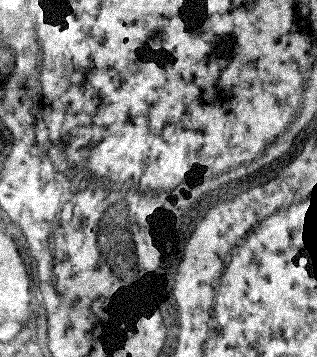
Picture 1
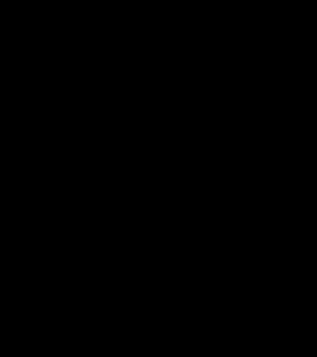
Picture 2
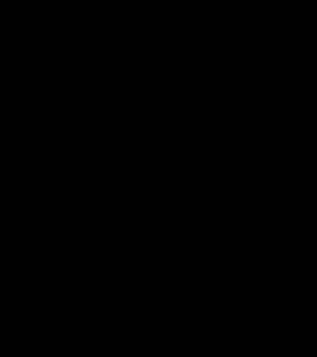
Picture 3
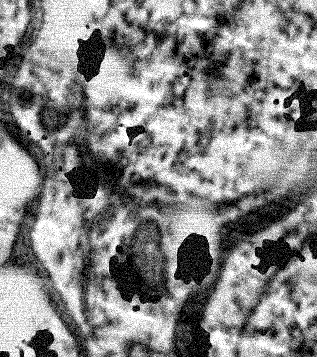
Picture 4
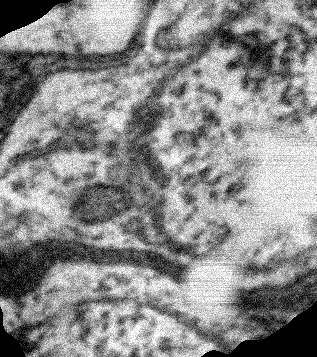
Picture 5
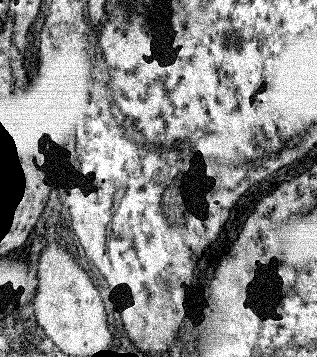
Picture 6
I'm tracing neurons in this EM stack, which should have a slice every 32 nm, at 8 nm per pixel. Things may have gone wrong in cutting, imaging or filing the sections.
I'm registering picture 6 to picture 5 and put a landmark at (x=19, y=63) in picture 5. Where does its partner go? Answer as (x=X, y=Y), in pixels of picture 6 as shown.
(x=45, y=216)

